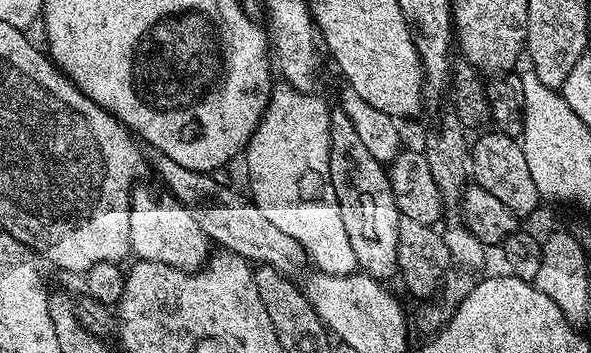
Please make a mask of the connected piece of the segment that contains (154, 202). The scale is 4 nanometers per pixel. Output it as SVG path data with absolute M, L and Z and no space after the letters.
M135 188L130 195L128 211L130 252L140 261L159 261L177 269L191 271L206 264L212 242L181 202L170 195L157 197L150 189Z

